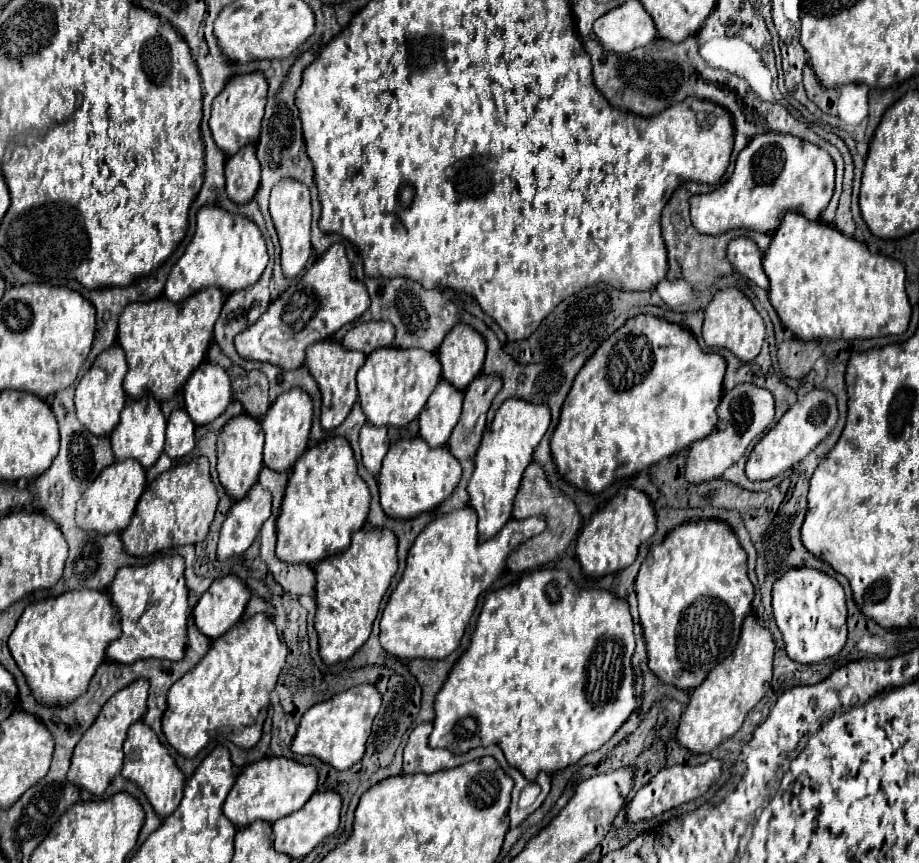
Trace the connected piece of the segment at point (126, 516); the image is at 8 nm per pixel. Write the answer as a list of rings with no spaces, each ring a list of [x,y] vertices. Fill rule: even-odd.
[[[136,460],[114,462],[100,472],[100,476],[86,488],[76,506],[76,522],[84,530],[94,530],[100,534],[122,532],[132,518],[136,502],[146,488],[146,472],[136,464]]]

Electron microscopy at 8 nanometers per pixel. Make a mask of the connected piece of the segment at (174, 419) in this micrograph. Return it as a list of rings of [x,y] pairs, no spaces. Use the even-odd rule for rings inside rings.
[[[174,410],[168,418],[164,452],[176,460],[186,456],[194,448],[194,422],[184,410]]]

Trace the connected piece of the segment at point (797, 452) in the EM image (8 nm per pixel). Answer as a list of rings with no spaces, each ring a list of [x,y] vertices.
[[[812,390],[802,400],[792,404],[784,416],[764,434],[764,438],[754,446],[746,462],[746,476],[750,480],[770,480],[780,476],[788,468],[796,466],[818,442],[822,442],[834,428],[838,420],[836,396],[828,390]]]

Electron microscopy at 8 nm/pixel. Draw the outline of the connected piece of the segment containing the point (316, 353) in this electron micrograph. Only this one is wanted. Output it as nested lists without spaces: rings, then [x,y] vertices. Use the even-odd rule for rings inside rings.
[[[320,340],[312,344],[306,352],[306,366],[312,374],[312,378],[318,382],[318,388],[322,392],[322,428],[332,430],[344,422],[348,412],[352,410],[354,402],[358,400],[356,392],[356,372],[364,364],[366,354],[356,350],[346,350],[336,340]]]

